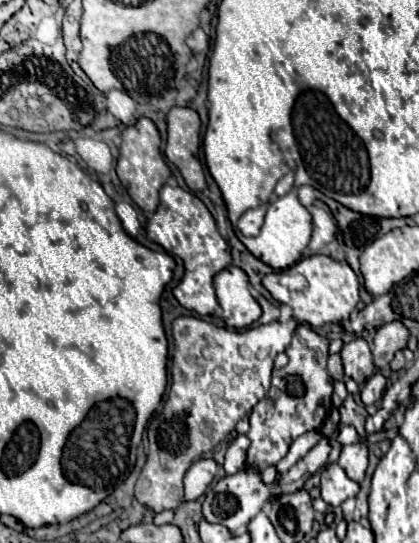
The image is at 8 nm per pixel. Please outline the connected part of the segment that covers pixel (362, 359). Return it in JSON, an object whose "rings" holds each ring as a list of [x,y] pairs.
{"rings":[[[353,339],[351,343],[343,345],[341,357],[343,357],[345,375],[355,379],[359,385],[363,385],[375,371],[375,365],[371,359],[371,349],[365,339]]]}

